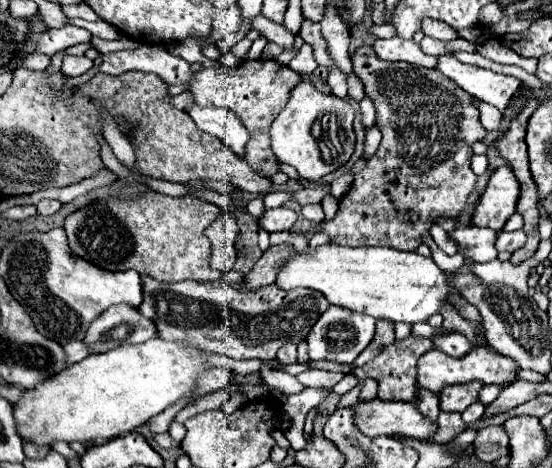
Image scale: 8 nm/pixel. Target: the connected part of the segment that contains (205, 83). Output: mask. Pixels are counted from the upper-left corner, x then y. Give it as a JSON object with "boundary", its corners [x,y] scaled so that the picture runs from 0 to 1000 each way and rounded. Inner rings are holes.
{"boundary":[[[444,128],[426,150],[411,150],[411,145],[397,141],[397,145],[368,145],[368,150],[353,154],[350,171],[346,171],[346,201],[353,209],[353,222],[361,222],[361,226],[404,226],[404,231],[422,235],[437,252],[437,261],[444,265],[444,274],[455,286],[455,299],[447,308],[447,333],[444,333],[447,350],[462,368],[469,368],[476,376],[491,376],[505,359],[505,344],[491,318],[487,288],[491,265],[505,248],[513,226],[520,222],[527,188],[534,188],[534,179],[542,179],[542,171],[571,171],[571,179],[582,197],[596,192],[589,171],[582,171],[574,162],[545,162],[545,158],[531,154],[524,141],[505,137],[502,128],[455,128],[455,132]]]}

